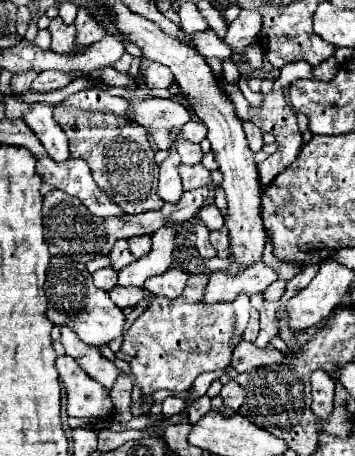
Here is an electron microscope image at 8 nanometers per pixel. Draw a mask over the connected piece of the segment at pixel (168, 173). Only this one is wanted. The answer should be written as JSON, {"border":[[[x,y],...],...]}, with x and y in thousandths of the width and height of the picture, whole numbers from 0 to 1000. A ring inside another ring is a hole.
{"border":[[[490,318],[473,322],[473,344],[451,357],[451,401],[445,401],[445,428],[462,441],[496,445],[513,428],[513,397],[501,384],[501,366],[507,366],[507,340],[496,331]]]}

